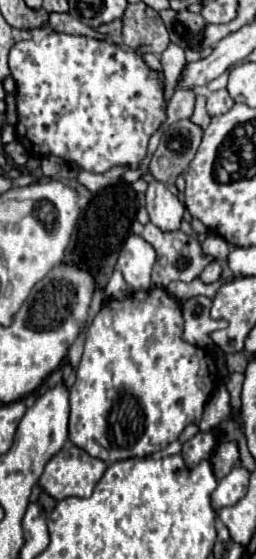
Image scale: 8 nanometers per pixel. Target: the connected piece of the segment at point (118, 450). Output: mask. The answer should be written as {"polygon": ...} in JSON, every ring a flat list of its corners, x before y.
{"polygon":[[163,287,135,291,127,299,107,301,85,333,85,349,77,379,69,391,69,439,85,447,89,439,107,451,107,461,145,457,177,441,189,423,199,423,203,407,215,389,217,373,207,351,183,341,181,305]]}

